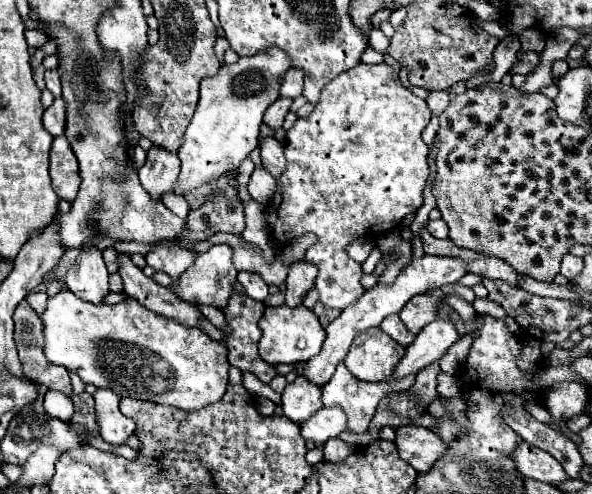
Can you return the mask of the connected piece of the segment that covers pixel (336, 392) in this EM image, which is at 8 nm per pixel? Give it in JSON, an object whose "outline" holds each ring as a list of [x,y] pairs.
{"outline":[[[340,362],[340,364],[336,366],[336,372],[334,372],[334,376],[330,378],[330,382],[322,388],[322,402],[324,402],[324,406],[334,406],[334,404],[342,406],[342,410],[344,410],[346,416],[348,416],[348,430],[350,430],[350,432],[356,432],[356,434],[362,434],[362,432],[368,430],[368,424],[370,424],[372,416],[374,416],[374,410],[376,410],[380,398],[382,398],[386,392],[406,390],[410,388],[414,383],[415,378],[416,375],[411,374],[392,382],[362,382],[362,380],[354,378],[354,376],[344,368],[344,364]]]}

